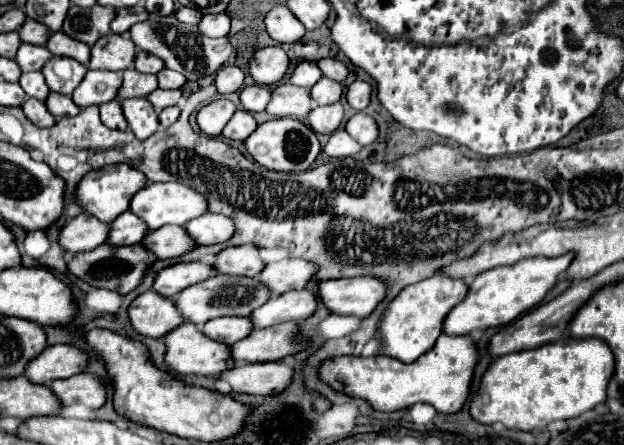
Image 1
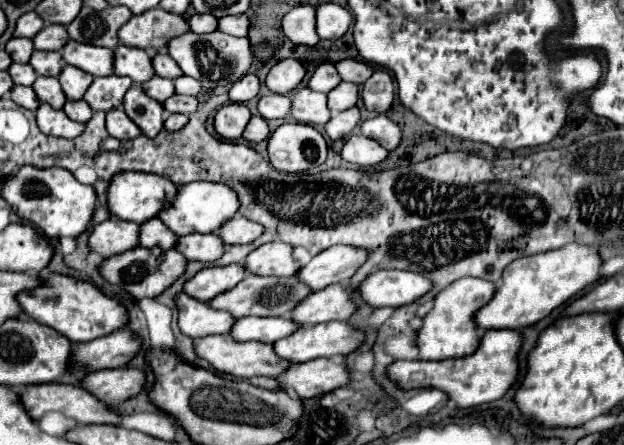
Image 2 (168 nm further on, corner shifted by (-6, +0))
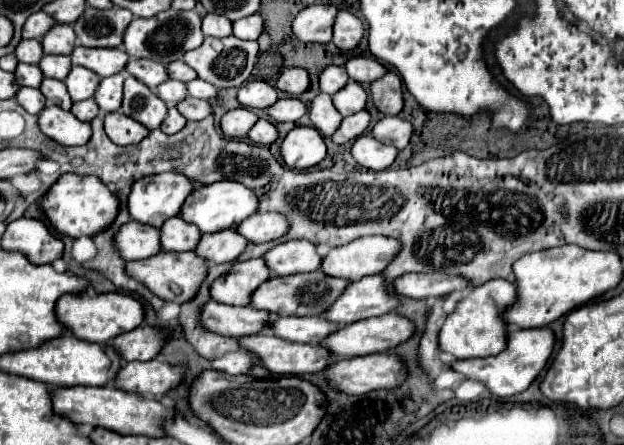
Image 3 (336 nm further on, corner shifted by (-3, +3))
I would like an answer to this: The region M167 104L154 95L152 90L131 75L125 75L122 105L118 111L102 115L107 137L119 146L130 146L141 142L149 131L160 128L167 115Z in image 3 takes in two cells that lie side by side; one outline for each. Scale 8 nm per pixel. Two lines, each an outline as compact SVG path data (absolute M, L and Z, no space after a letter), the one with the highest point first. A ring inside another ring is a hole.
M125 75L122 105L118 111L151 131L160 128L168 108L147 85L131 75Z
M119 111L102 115L104 118L104 131L107 137L119 146L130 146L141 142L149 130L131 117Z

